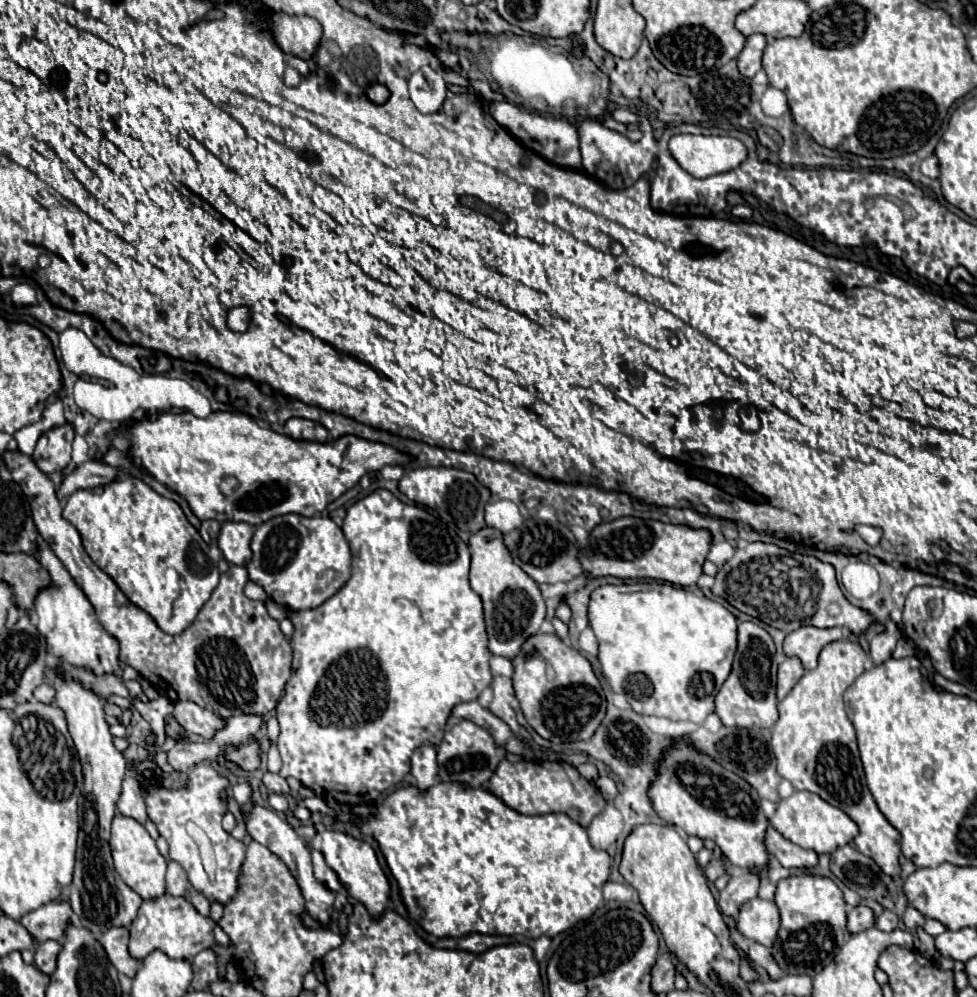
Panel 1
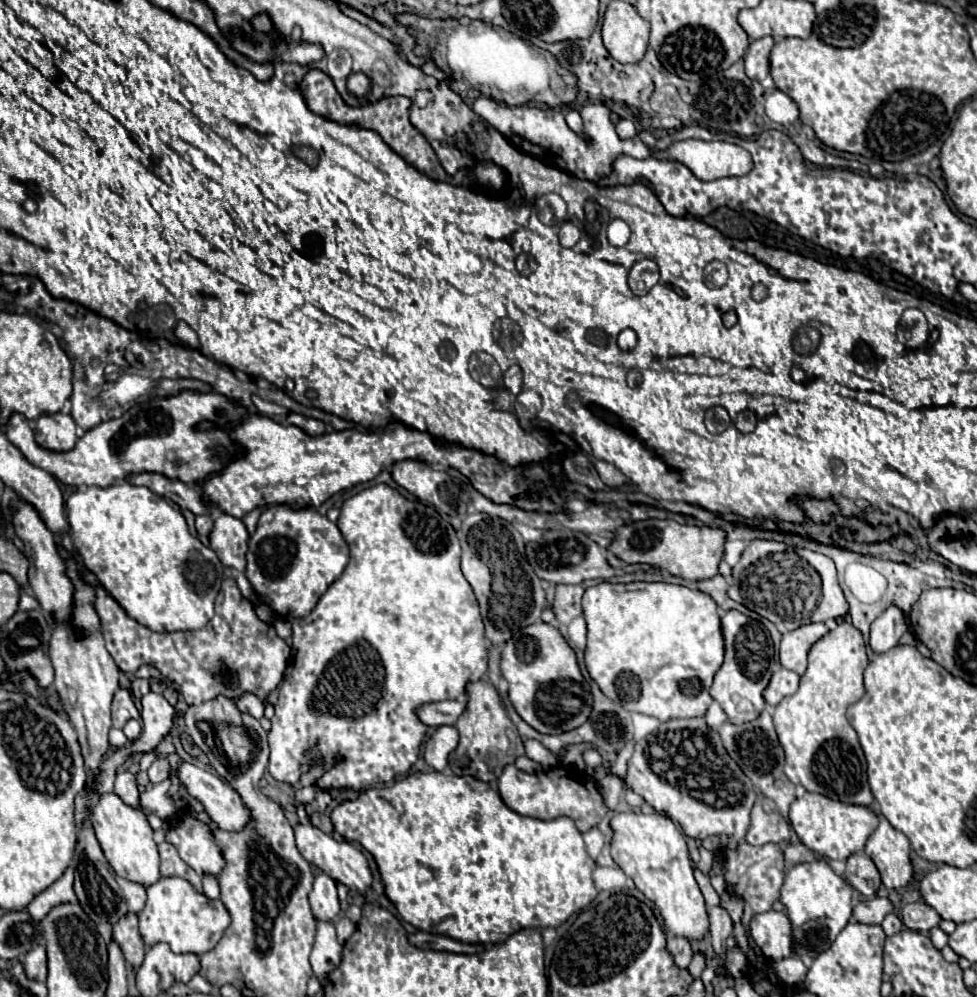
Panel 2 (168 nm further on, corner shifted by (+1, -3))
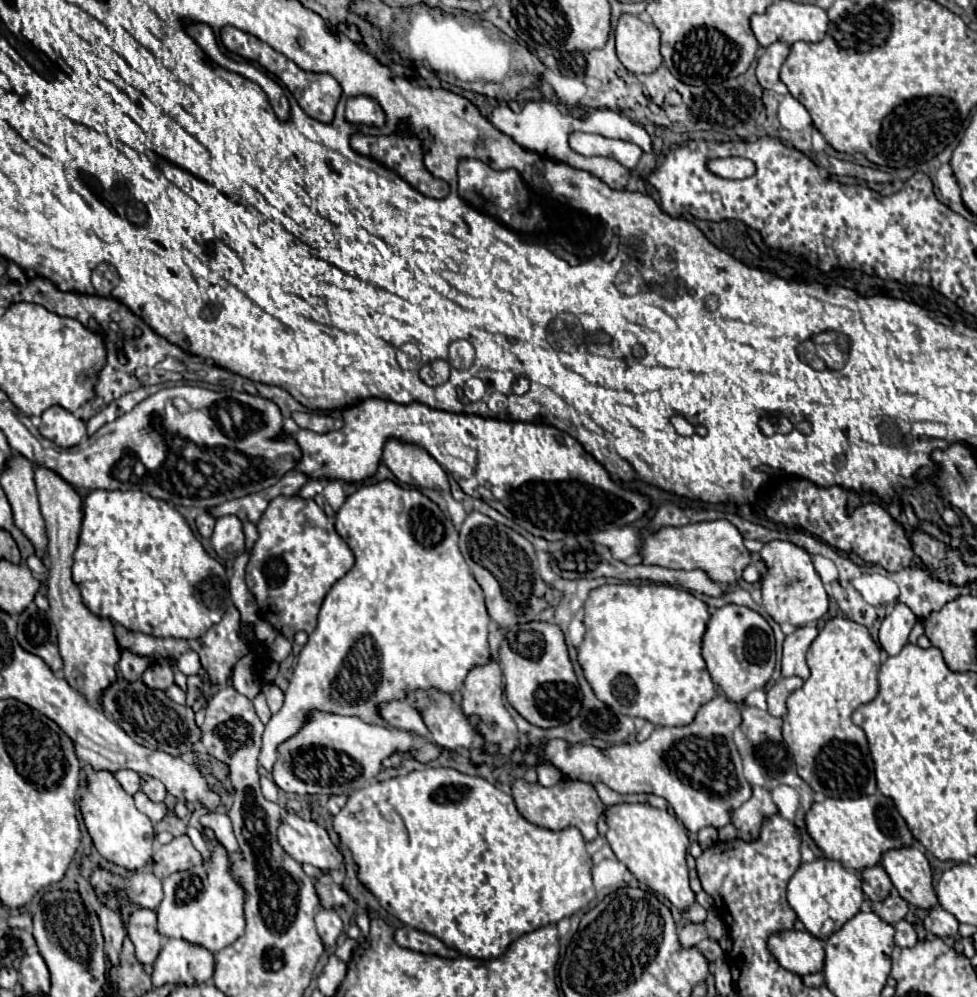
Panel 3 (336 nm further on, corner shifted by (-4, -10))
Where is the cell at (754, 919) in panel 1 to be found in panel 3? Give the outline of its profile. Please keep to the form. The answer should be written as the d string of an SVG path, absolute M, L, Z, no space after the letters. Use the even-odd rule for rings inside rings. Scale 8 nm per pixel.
M792 929L774 933L768 939L768 947L784 969L800 977L810 973L820 973L824 969L822 941L808 931Z

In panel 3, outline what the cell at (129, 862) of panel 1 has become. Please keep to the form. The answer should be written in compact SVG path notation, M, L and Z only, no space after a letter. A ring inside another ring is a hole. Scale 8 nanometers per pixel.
M82 765L84 783L80 787L80 813L82 821L94 841L94 847L108 861L122 865L130 871L142 869L152 857L154 827L152 821L134 807L134 799L122 789L110 771L98 771L92 765Z

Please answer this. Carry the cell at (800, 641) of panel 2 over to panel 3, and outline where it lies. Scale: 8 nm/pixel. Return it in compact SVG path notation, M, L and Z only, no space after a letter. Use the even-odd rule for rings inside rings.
M804 625L784 639L782 677L792 677L792 675L798 675L802 679L810 677L810 669L806 665L806 651L810 643L816 639L816 635L818 635L816 625Z

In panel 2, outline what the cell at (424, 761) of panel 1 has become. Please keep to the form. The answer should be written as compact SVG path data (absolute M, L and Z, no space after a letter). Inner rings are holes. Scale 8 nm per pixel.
M441 726L425 744L425 764L435 770L435 772L443 772L447 766L447 758L449 754L455 750L459 740L459 734L453 726Z

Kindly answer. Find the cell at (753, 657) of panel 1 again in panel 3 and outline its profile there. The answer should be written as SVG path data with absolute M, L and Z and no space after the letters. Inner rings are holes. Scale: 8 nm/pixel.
M724 605L714 609L702 637L702 657L708 665L708 671L726 697L734 703L744 703L746 695L756 689L764 689L768 683L774 665L774 633L768 621L742 605Z

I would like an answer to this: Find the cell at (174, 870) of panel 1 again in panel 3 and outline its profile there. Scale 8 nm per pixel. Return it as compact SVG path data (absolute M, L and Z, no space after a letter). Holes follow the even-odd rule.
M180 835L166 845L158 845L152 855L152 861L154 861L152 867L154 875L164 879L176 871L184 871L190 869L192 865L200 865L202 855L194 849L188 835Z

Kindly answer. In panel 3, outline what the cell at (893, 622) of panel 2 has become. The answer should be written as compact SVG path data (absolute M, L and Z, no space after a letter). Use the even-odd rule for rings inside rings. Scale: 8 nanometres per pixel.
M896 603L892 613L888 613L880 627L880 647L888 651L888 655L900 653L900 649L908 643L908 635L916 623L916 615L904 605Z

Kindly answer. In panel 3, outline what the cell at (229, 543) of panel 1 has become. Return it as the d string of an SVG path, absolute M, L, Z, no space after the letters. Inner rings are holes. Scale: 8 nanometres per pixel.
M224 515L216 519L214 533L210 537L214 551L222 559L234 559L244 553L244 529L242 521L234 515Z

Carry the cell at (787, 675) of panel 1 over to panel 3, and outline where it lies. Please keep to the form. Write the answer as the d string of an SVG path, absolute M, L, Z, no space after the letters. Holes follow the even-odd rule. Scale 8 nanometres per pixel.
M788 677L788 679L780 679L770 691L768 691L768 711L774 717L784 717L786 715L786 699L792 691L796 691L798 687L802 687L802 679L800 677Z

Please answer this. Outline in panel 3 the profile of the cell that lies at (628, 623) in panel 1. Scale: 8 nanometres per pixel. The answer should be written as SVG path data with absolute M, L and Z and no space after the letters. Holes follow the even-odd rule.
M656 583L602 585L592 589L584 603L586 635L578 647L584 677L600 701L612 711L642 717L654 725L688 725L698 709L716 695L712 677L700 657L700 637L708 623L708 605L692 593Z

